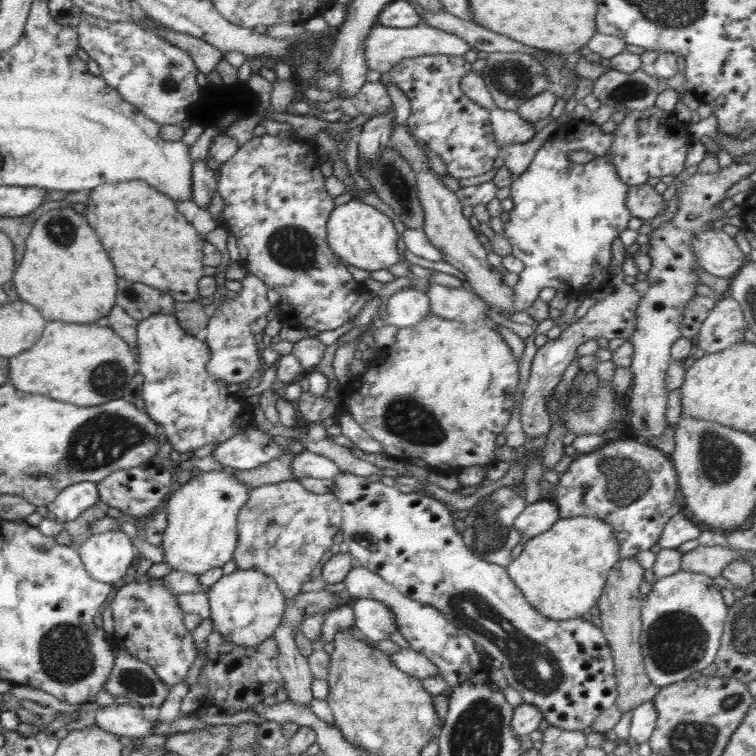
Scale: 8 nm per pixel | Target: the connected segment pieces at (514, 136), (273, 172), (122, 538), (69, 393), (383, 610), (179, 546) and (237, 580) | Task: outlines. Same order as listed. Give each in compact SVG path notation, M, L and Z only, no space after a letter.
M494 107L489 115L493 135L499 147L510 142L528 142L536 135L534 123L524 120L515 110Z
M266 133L238 147L232 158L219 169L217 181L217 192L224 200L223 226L236 237L241 256L239 262L268 289L278 292L281 301L277 304L277 316L283 325L297 329L315 328L319 332L344 326L373 298L364 283L354 279L327 243L327 222L334 210L335 198L325 189L326 177L320 171L322 161L323 155L314 141Z
M121 530L94 534L77 551L91 578L113 586L124 578L138 555L130 537Z
M62 321L47 322L34 346L10 357L8 366L8 383L18 390L86 407L123 398L137 371L133 351L110 327Z
M360 598L350 604L354 613L353 627L356 626L366 638L374 641L390 639L392 632L398 630L395 616L384 602Z
M222 471L199 472L197 477L190 478L186 484L173 491L164 504L168 526L161 542L164 549L163 562L170 565L172 571L200 576L210 569L223 567L228 560L232 560L237 545L238 512L246 506L250 492L252 488L246 483Z
M239 570L222 576L206 590L214 630L238 646L256 646L273 636L283 621L287 598L271 577L258 570Z

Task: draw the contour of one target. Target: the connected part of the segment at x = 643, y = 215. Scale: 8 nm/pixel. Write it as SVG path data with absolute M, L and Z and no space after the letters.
M648 183L629 185L625 201L631 216L641 218L645 222L649 222L662 210L664 202L662 194Z

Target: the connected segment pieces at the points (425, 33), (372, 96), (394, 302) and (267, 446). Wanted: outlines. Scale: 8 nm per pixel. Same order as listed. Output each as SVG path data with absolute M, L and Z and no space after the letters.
M424 21L411 28L391 28L377 24L368 32L368 36L364 41L366 66L370 70L376 70L380 73L389 71L402 59L441 54L462 57L471 49L471 46L461 37L429 26Z
M379 80L366 81L354 97L334 98L330 102L318 100L316 106L330 114L334 110L340 110L346 116L355 117L359 114L366 114L366 116L375 118L381 114L386 114L392 108L393 103L387 92L387 87L384 87Z
M402 289L390 296L387 304L388 319L384 324L396 328L410 328L416 326L429 312L430 301L428 295L413 289Z
M250 425L226 442L219 443L211 455L222 467L246 471L279 458L282 450L268 438L266 432Z

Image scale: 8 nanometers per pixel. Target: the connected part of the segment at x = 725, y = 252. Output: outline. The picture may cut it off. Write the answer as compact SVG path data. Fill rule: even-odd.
M722 230L698 233L692 246L700 268L714 276L732 279L748 260L739 244Z

